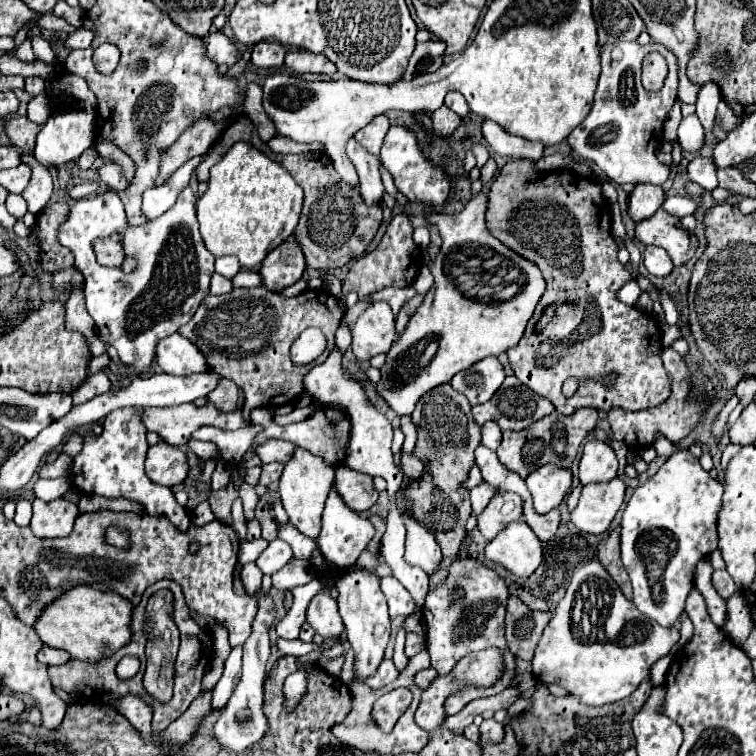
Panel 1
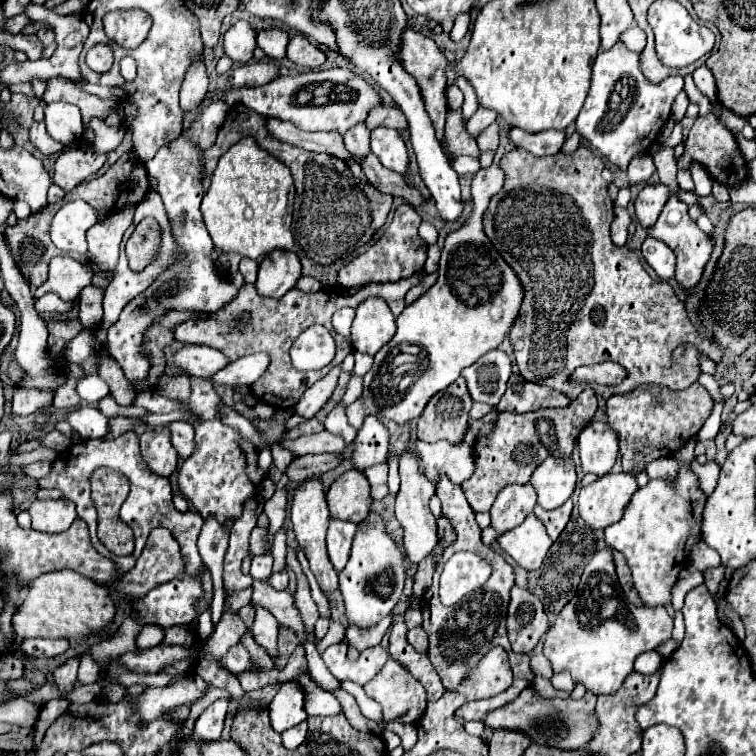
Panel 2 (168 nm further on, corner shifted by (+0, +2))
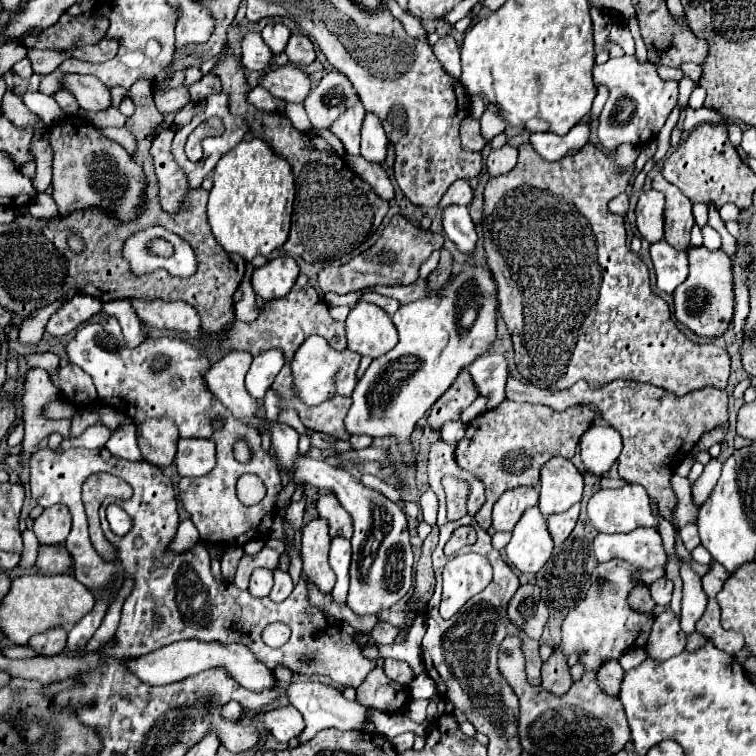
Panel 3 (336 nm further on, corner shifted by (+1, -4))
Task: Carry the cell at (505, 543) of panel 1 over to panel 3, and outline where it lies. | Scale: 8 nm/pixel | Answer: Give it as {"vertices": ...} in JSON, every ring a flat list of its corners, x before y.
{"vertices":[[529,508,517,522,509,544,505,546,509,562,521,572,539,572,553,552,553,540,539,508]]}

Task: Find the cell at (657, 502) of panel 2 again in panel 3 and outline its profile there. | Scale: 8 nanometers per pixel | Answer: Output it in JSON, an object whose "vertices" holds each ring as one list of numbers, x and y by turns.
{"vertices":[[637,528,627,534,597,534,595,556,599,562,625,560,637,570,665,568,667,564,657,528]]}

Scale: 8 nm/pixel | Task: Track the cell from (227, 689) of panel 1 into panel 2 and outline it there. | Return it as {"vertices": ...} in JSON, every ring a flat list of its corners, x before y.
{"vertices":[[216,700,214,704,210,704,200,714,200,718,196,720,196,726,194,726,196,742,216,742,216,740,220,740,226,710,228,710,228,702,230,700]]}

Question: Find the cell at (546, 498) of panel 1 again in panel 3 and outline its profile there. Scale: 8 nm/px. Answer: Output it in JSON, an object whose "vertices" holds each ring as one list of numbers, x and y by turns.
{"vertices":[[551,458,541,468,539,510,547,518,577,504,583,496,583,476,571,460]]}

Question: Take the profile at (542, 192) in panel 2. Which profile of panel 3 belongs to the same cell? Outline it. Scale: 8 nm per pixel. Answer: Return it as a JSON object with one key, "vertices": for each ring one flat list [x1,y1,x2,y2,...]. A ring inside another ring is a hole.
{"vertices":[[523,144,523,146,519,146,517,166,505,176,489,180,487,186,485,186,481,228,483,228,483,246,485,246,485,252,487,252,487,264,493,272,493,276,495,276,497,290,499,290,499,302,501,302,499,308,501,308,503,320,507,324,507,330,513,338,517,370,521,372,521,376,525,380,529,380,537,388,563,390,563,388,571,388,577,380,585,380,589,384,599,384,599,386,609,384,613,380,635,380,635,382,647,382,647,384,653,384,653,386,661,386,661,388,673,392,675,396,685,396,685,394,699,390,699,388,705,388,705,386,715,386,715,388,721,388,721,390,725,390,725,386,727,386,727,378,729,378,729,354,727,354,727,350,719,348,715,344,691,342,675,326,675,322,671,320,669,304,661,296,657,296,649,286,647,266,625,244,627,240,625,240,623,218,617,216,617,214,611,214,607,210,607,202,611,198,619,196,621,192,625,192,625,188,631,180,631,172,633,172,633,164,635,164,637,156,639,156,639,148,633,148,631,144,623,144,611,158,607,154,603,154,601,150,597,150,593,144,585,144,579,150,579,156,565,156,557,162,547,162,539,154,535,154,531,144],[617,168,627,168,627,172,617,176,615,174]]}

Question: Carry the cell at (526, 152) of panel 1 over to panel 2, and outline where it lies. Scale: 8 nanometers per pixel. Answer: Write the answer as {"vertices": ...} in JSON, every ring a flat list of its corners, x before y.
{"vertices":[[512,128,510,138,512,138,512,142,516,146,526,148,534,156,548,156,548,154,558,154,560,152,560,148,562,148,562,144,566,140,566,132,562,132,562,130,546,130,546,132,530,134,526,130]]}

